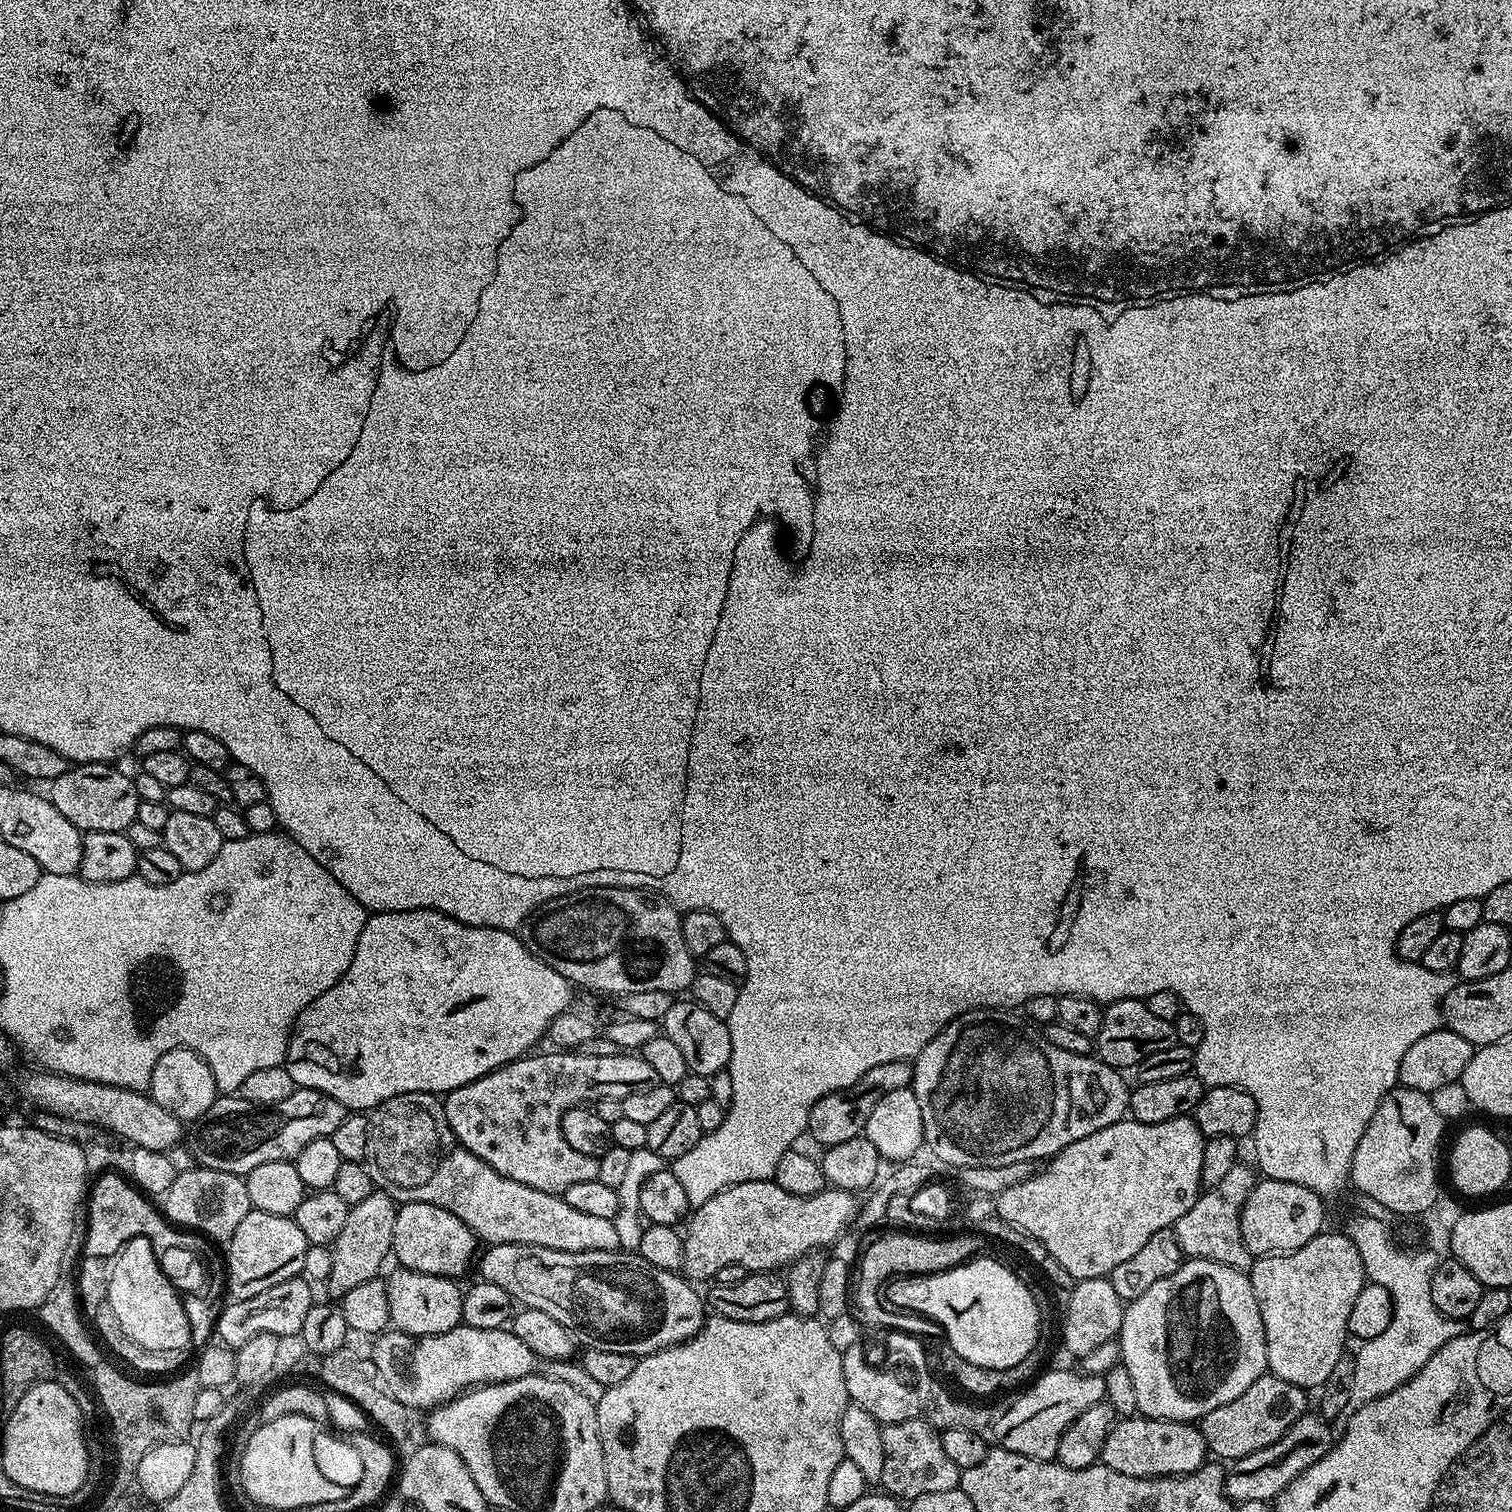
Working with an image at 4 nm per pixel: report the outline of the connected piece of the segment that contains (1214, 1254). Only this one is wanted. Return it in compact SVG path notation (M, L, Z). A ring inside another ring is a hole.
M1238 1162L1222 1177L1222 1182L1213 1188L1204 1188L1199 1198L1178 1218L1174 1226L1178 1246L1185 1257L1193 1260L1209 1260L1218 1262L1222 1266L1230 1266L1234 1270L1245 1274L1251 1273L1254 1257L1242 1242L1240 1219L1242 1206L1246 1206L1246 1198L1250 1198L1250 1190L1258 1182L1258 1172L1251 1163Z

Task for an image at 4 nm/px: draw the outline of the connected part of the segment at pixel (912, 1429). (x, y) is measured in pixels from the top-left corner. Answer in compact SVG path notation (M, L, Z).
M927 1418L906 1422L894 1422L882 1427L882 1450L886 1459L882 1466L879 1487L887 1495L910 1502L922 1494L934 1494L942 1490L954 1490L960 1486L961 1469L946 1454L940 1437L941 1429L932 1425Z

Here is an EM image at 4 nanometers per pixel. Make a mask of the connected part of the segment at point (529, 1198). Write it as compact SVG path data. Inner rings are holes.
M430 1092L398 1094L371 1109L363 1163L379 1191L400 1204L430 1202L434 1206L442 1206L442 1210L450 1210L450 1214L462 1218L472 1233L488 1246L533 1244L567 1252L614 1252L620 1248L613 1221L574 1210L574 1206L564 1201L563 1195L534 1190L499 1176L493 1168L486 1166L486 1162L467 1152L457 1142L454 1130L450 1130L450 1122L446 1122L443 1099Z

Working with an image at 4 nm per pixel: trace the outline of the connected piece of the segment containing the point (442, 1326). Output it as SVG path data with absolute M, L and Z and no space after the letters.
M397 1267L395 1271L386 1276L391 1327L395 1331L411 1336L433 1336L460 1327L464 1292L456 1285L459 1283L455 1279L422 1274L402 1267Z

